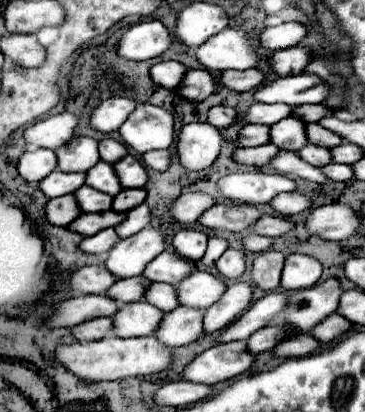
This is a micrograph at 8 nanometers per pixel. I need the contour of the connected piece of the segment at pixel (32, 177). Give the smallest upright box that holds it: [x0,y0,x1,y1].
[18,148,56,182]

